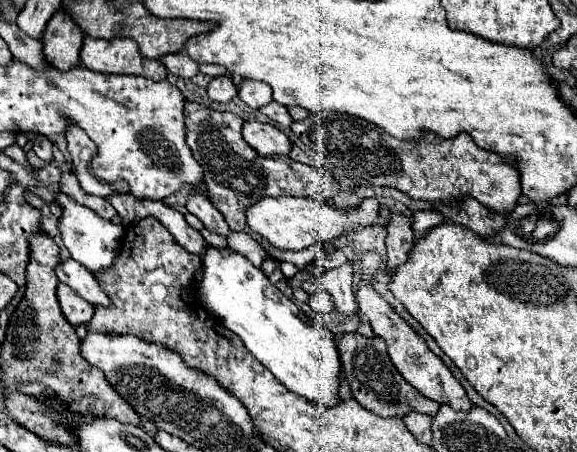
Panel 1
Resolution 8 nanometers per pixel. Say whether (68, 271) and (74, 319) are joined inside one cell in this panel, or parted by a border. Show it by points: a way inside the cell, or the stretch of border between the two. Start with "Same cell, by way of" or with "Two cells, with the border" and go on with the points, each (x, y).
Two cells, with the border (60, 282), (68, 285), (74, 292), (78, 293), (78, 296), (83, 297), (83, 299), (86, 299), (94, 306)

